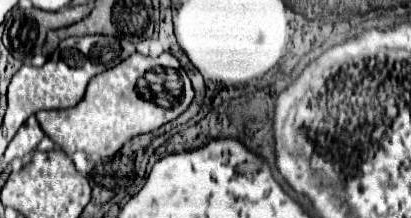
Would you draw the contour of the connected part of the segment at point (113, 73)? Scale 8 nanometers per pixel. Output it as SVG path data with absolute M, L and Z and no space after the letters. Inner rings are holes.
M135 52L123 60L123 64L117 64L115 68L109 68L93 77L83 100L75 108L47 110L37 112L35 116L45 136L55 142L53 150L63 150L69 154L67 156L73 160L77 172L86 178L89 160L97 162L99 156L113 158L119 148L131 138L153 132L163 124L175 120L189 108L191 100L193 88L189 76L173 54L165 52L157 58L149 58Z

